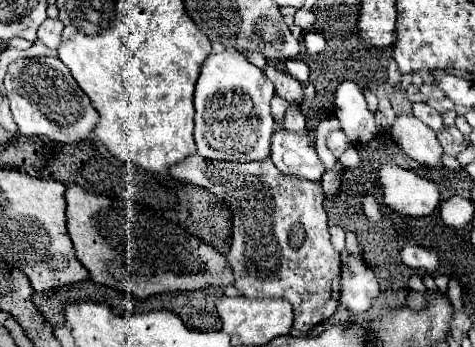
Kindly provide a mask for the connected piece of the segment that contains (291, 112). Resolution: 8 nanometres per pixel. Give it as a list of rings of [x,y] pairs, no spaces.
[[[292,104],[286,112],[286,120],[284,120],[284,128],[288,128],[290,132],[296,132],[296,134],[308,134],[308,138],[312,138],[312,130],[306,128],[306,118],[302,116],[300,108],[296,104]]]

